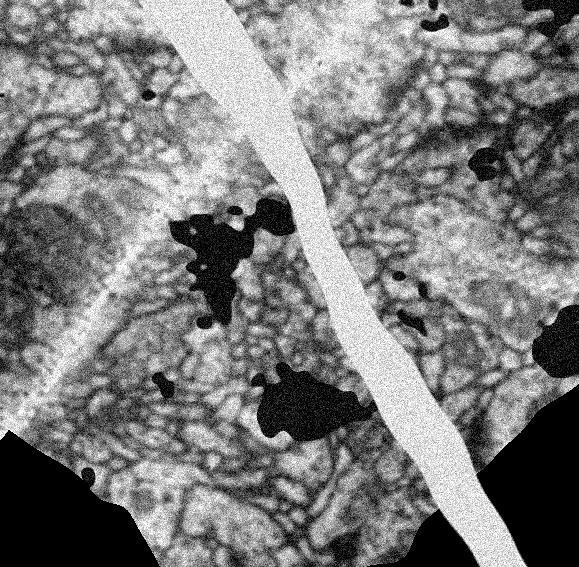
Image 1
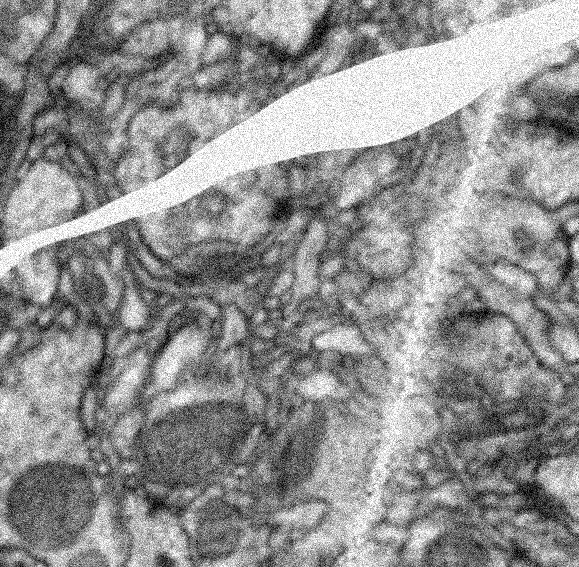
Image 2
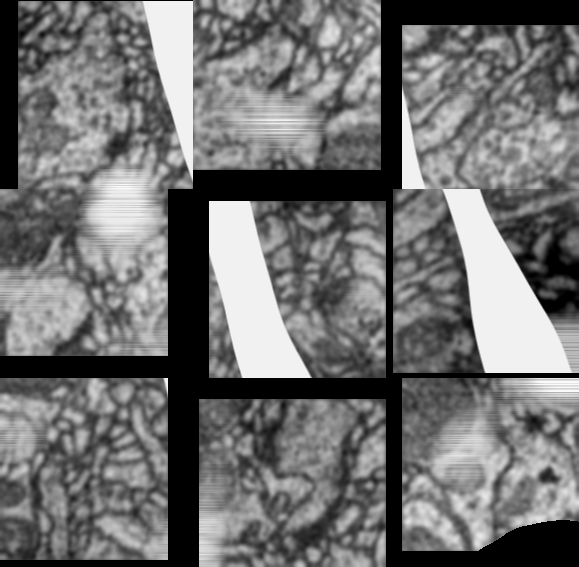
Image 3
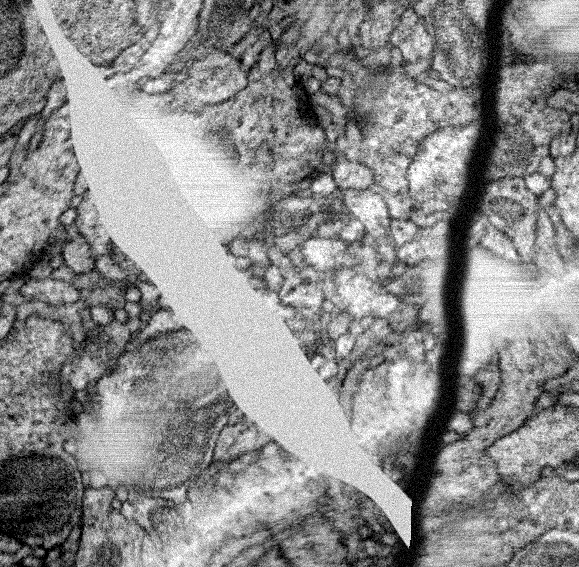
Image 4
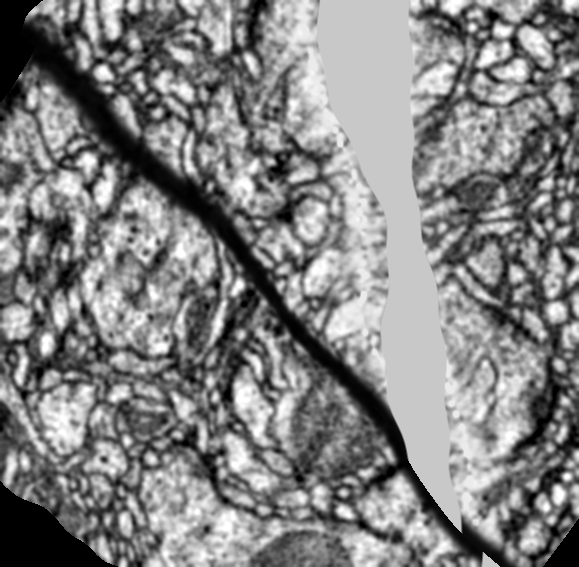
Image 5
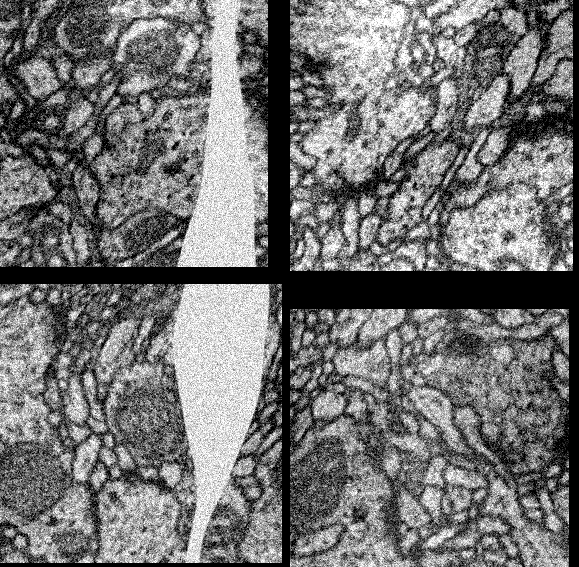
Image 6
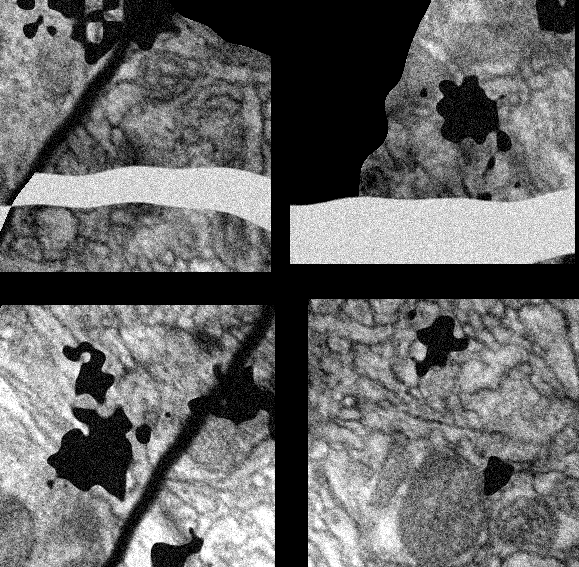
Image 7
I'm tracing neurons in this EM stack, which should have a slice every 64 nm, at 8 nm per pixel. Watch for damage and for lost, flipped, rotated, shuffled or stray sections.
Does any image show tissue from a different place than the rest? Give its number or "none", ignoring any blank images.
none

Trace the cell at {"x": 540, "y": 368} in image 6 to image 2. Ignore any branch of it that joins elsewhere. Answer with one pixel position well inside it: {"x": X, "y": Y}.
{"x": 487, "y": 346}

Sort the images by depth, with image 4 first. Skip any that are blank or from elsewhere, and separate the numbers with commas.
4, 1, 7, 3, 2, 5, 6

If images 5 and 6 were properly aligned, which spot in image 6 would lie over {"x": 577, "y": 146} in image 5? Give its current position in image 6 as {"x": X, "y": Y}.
{"x": 554, "y": 468}

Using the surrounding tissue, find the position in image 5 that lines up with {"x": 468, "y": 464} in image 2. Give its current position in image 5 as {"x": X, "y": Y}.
{"x": 543, "y": 228}

